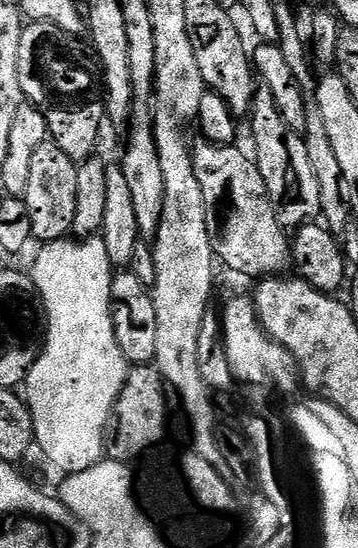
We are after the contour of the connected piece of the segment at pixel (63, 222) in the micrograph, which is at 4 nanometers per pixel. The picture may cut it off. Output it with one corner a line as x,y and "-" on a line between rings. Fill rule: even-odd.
47,141
39,145
39,149
35,149
35,158
31,160
31,174
23,198
30,211
32,234
44,244
64,239
73,230
76,176
77,163
73,162
67,153
63,153
55,142

